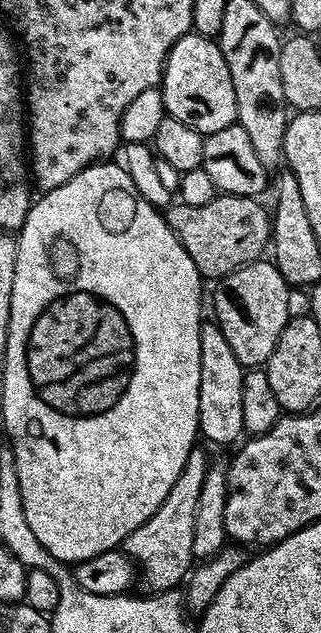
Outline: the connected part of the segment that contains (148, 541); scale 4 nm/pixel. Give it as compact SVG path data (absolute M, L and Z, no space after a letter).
M202 447L189 451L189 459L185 459L185 467L181 467L181 475L177 475L177 483L165 495L165 503L126 537L122 550L135 562L138 576L143 581L144 590L151 593L164 593L184 584L193 565L193 529L194 515L197 514L197 501L201 494L201 485L205 481L209 468L207 453Z

